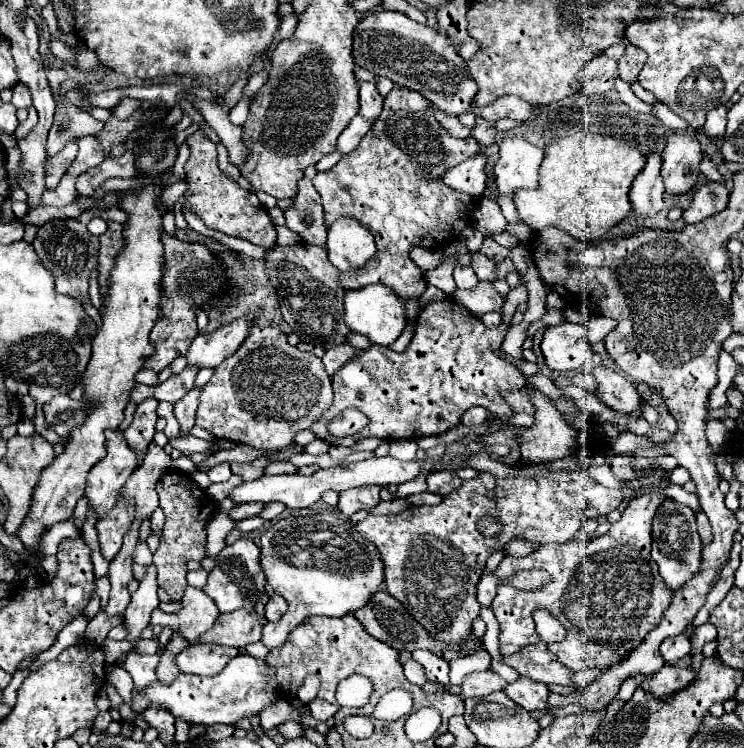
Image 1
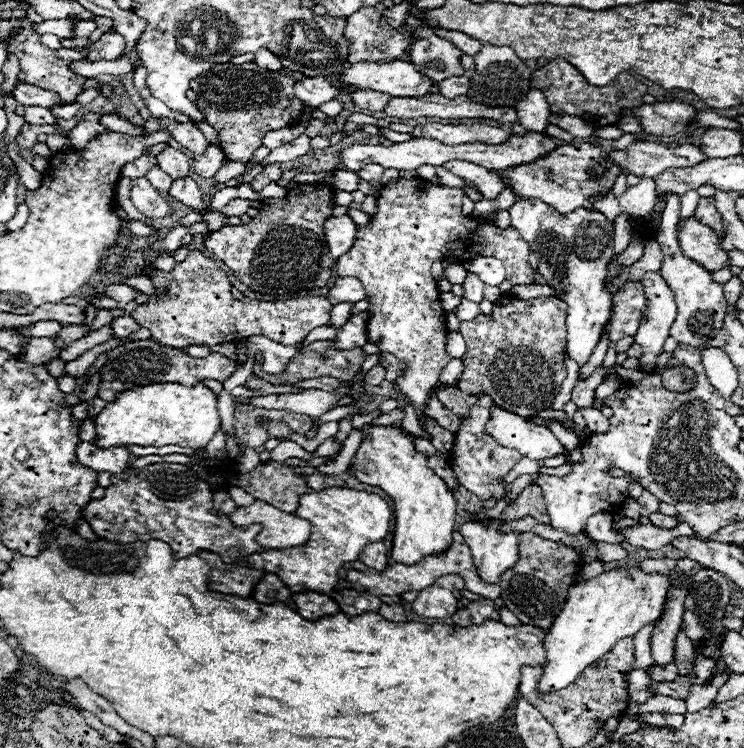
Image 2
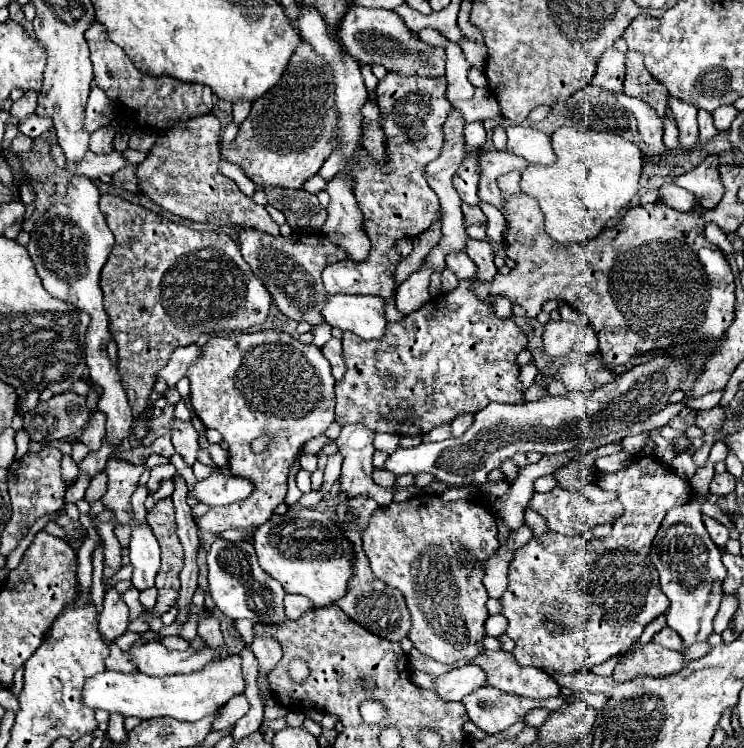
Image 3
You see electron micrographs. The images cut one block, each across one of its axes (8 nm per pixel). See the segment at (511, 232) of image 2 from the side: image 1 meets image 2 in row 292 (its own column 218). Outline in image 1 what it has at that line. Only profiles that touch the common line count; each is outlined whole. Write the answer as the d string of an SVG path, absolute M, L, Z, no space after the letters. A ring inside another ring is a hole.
M254 326L242 346L214 370L214 376L204 386L196 410L196 426L208 430L214 438L224 438L236 444L248 444L264 450L284 448L294 440L298 430L310 428L330 404L332 382L322 360L312 352L300 352L298 348L290 346L286 334L282 334L278 328Z

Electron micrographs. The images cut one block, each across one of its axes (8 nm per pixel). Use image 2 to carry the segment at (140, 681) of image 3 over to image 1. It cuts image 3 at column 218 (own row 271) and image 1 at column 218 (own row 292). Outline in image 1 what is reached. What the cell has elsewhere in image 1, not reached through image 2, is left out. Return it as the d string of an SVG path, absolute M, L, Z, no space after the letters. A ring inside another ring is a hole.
M238 654L226 664L220 674L212 678L180 674L170 686L154 682L150 688L146 688L146 696L152 704L170 708L176 718L184 718L190 724L202 726L212 726L218 722L236 726L244 718L260 716L262 710L282 698L278 680L274 680L274 668L270 668L264 660L256 660L250 654Z

